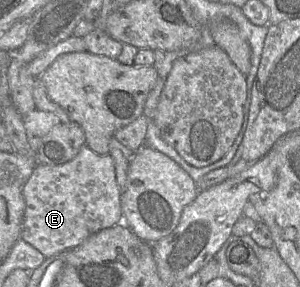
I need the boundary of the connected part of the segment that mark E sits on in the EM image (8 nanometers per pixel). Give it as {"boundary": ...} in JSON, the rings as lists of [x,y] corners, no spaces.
{"boundary":[[[87,144],[81,147],[72,160],[64,164],[38,163],[23,187],[23,197],[25,210],[20,237],[41,252],[45,258],[67,252],[81,244],[90,235],[123,223],[121,192],[116,182],[114,161],[109,154],[99,155],[93,152]]]}

